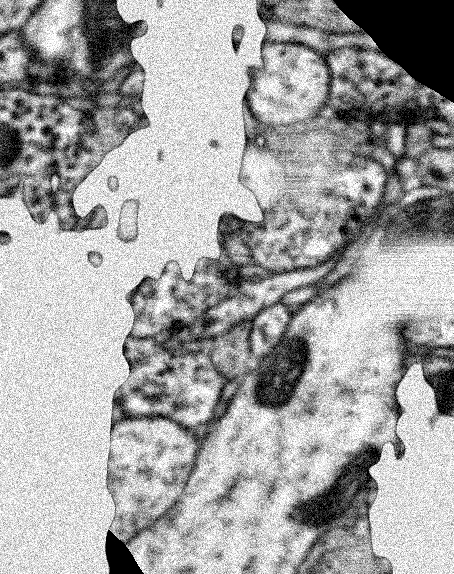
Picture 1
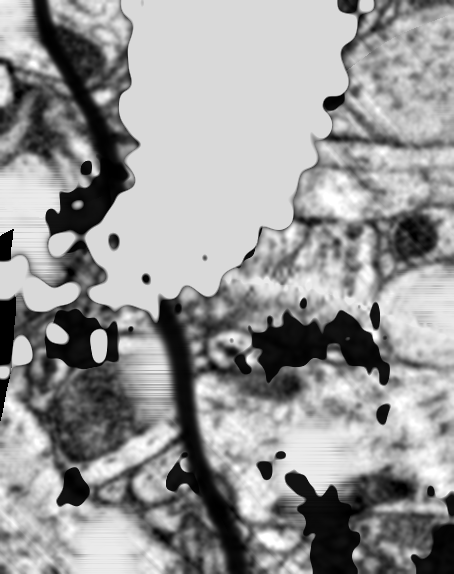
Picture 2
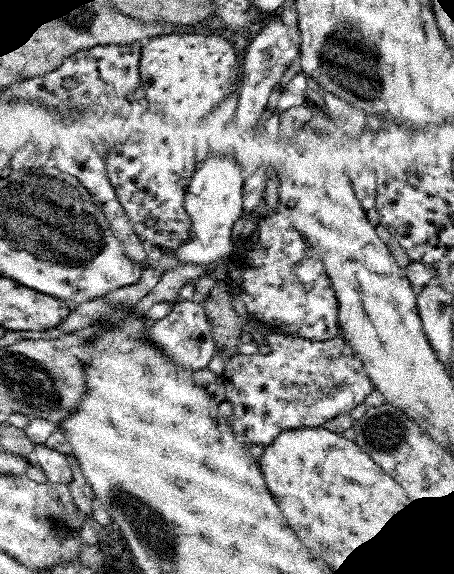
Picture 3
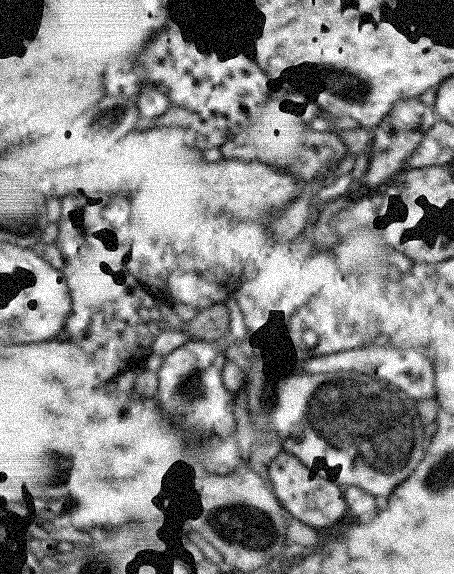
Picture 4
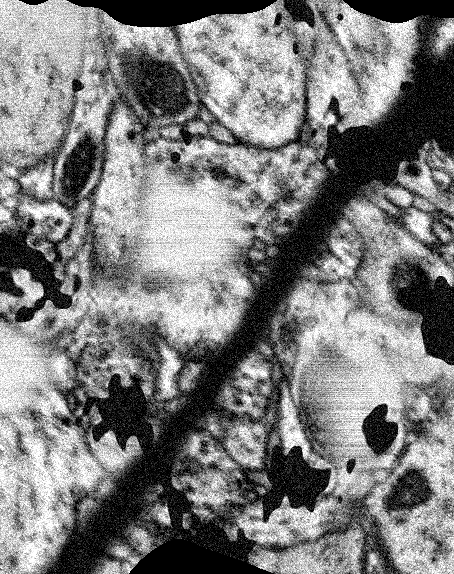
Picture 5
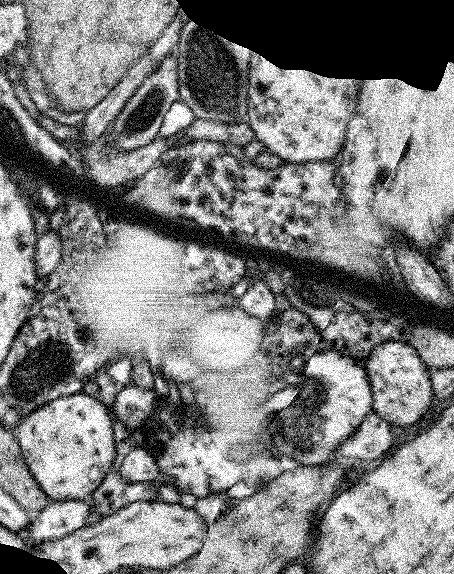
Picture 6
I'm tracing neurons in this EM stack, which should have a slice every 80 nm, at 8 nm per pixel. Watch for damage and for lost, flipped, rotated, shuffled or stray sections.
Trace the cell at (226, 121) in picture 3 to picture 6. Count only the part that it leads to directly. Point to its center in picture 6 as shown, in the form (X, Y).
(176, 365)

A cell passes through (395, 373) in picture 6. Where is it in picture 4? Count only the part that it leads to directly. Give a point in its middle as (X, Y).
(315, 502)

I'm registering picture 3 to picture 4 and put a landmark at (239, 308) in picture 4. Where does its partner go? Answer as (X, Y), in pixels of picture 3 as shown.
(215, 267)

